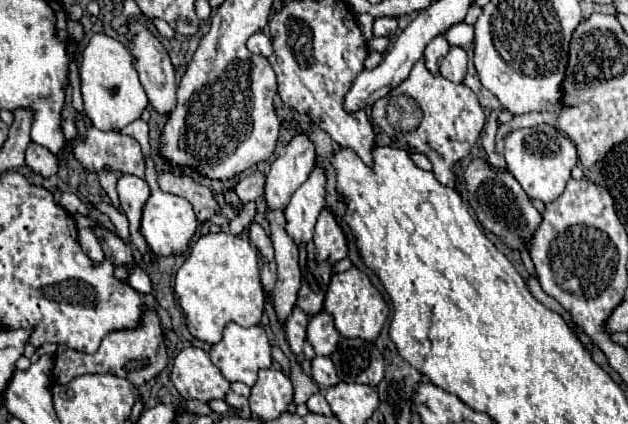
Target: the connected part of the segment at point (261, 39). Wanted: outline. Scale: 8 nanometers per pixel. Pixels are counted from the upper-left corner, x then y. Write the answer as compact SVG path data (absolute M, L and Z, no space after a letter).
M257 33L257 35L251 35L249 41L247 41L247 49L255 55L263 55L263 57L269 57L273 53L271 49L271 39L263 33Z

